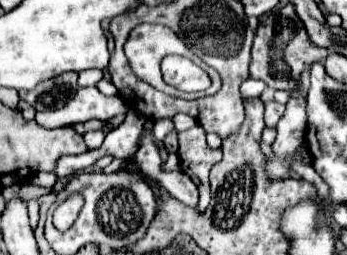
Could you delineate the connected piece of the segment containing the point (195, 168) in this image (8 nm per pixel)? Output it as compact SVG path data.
M194 126L186 132L178 132L178 142L180 142L180 150L178 156L188 156L184 170L194 174L194 180L198 182L200 188L200 204L197 209L204 212L206 206L211 200L211 189L209 182L209 173L212 166L222 158L222 148L212 150L206 140L204 140L204 128L202 126Z

